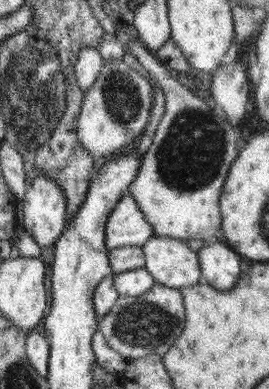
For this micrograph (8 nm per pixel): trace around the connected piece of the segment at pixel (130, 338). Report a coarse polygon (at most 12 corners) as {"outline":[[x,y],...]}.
{"outline":[[155,282],[119,296],[98,321],[124,358],[172,350],[186,320],[180,290]]}

